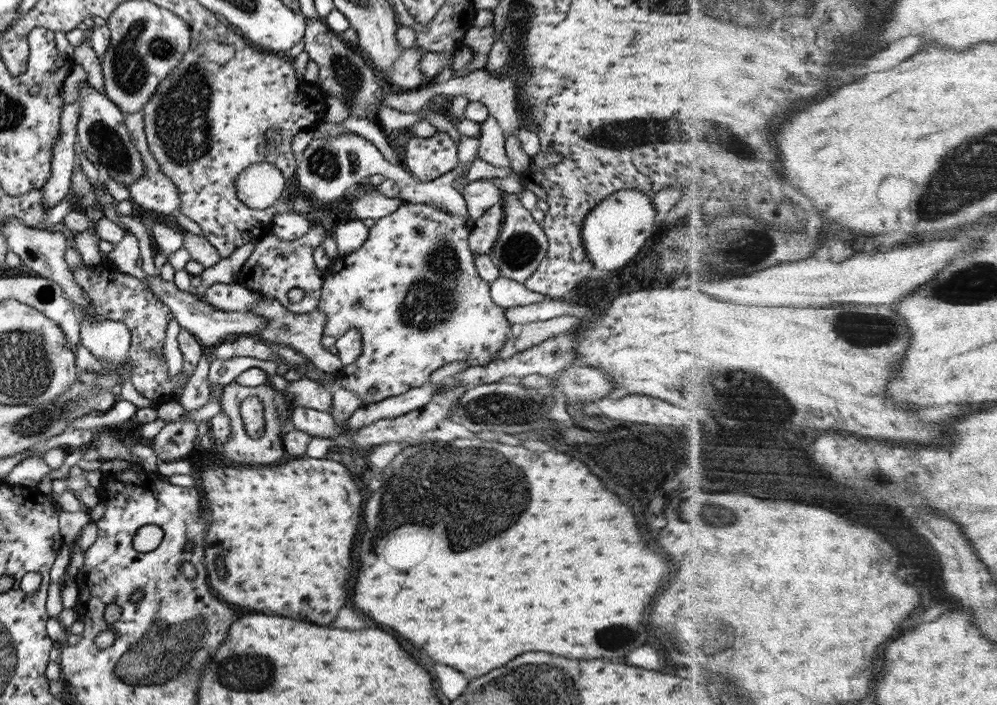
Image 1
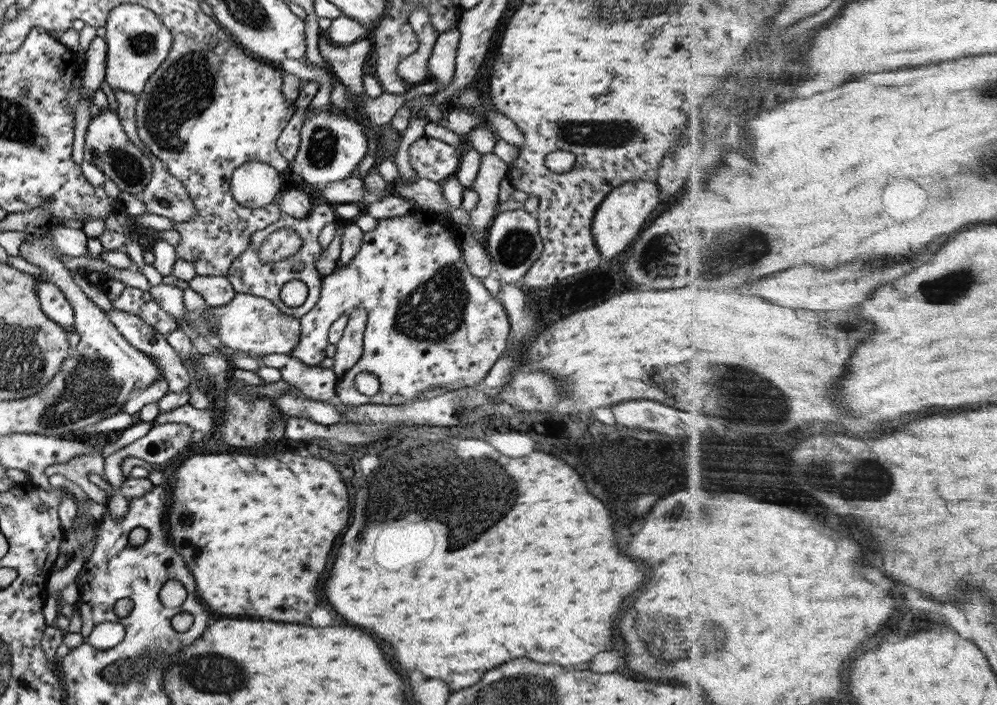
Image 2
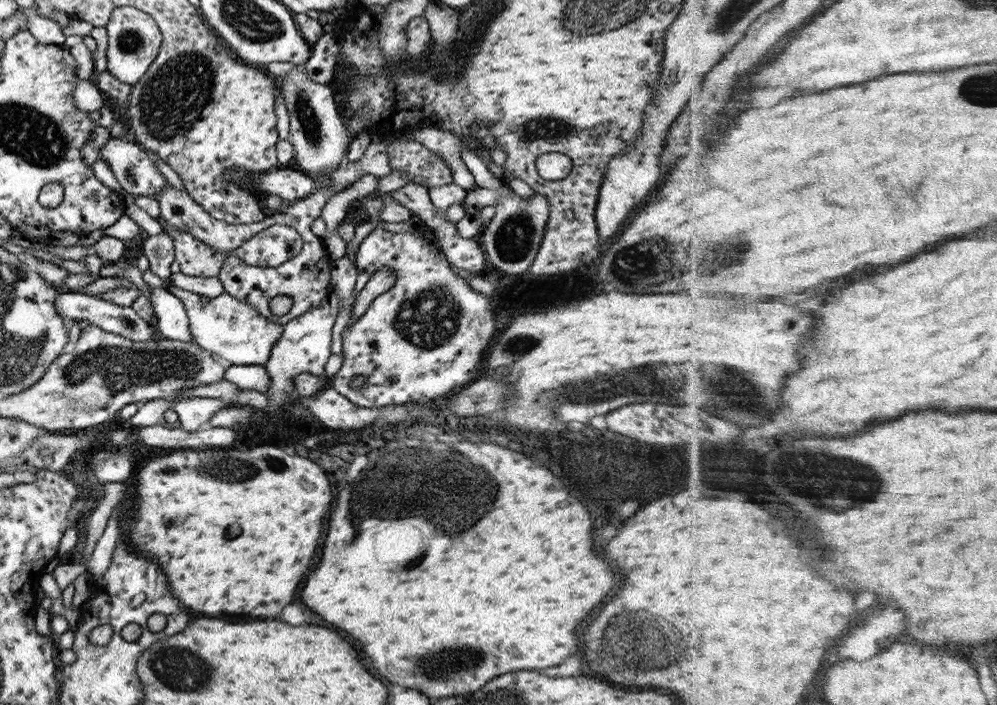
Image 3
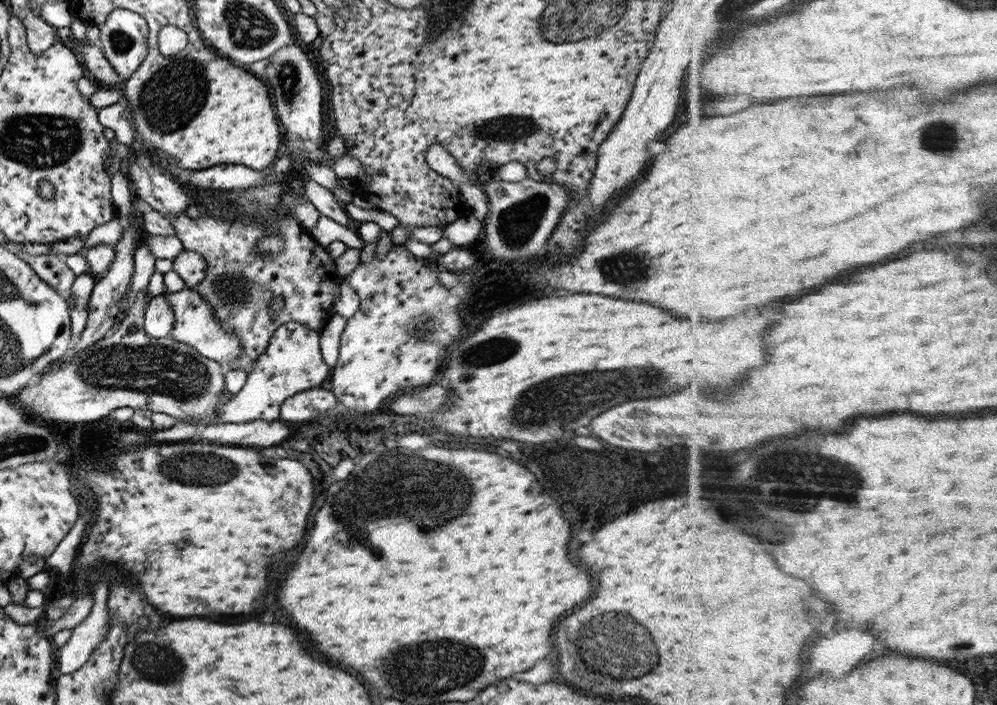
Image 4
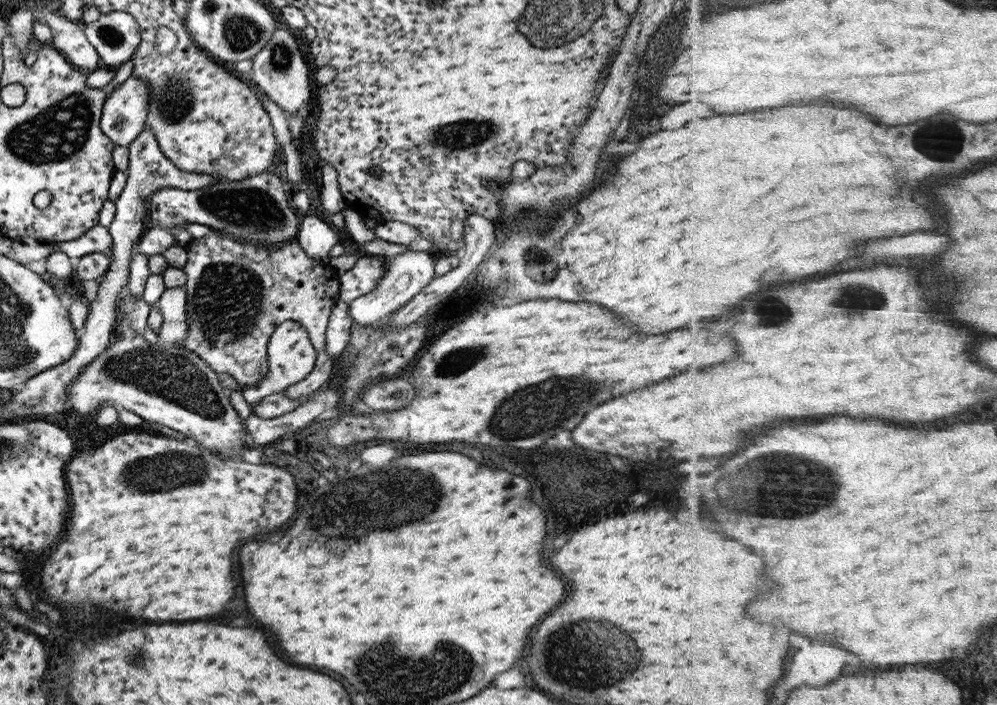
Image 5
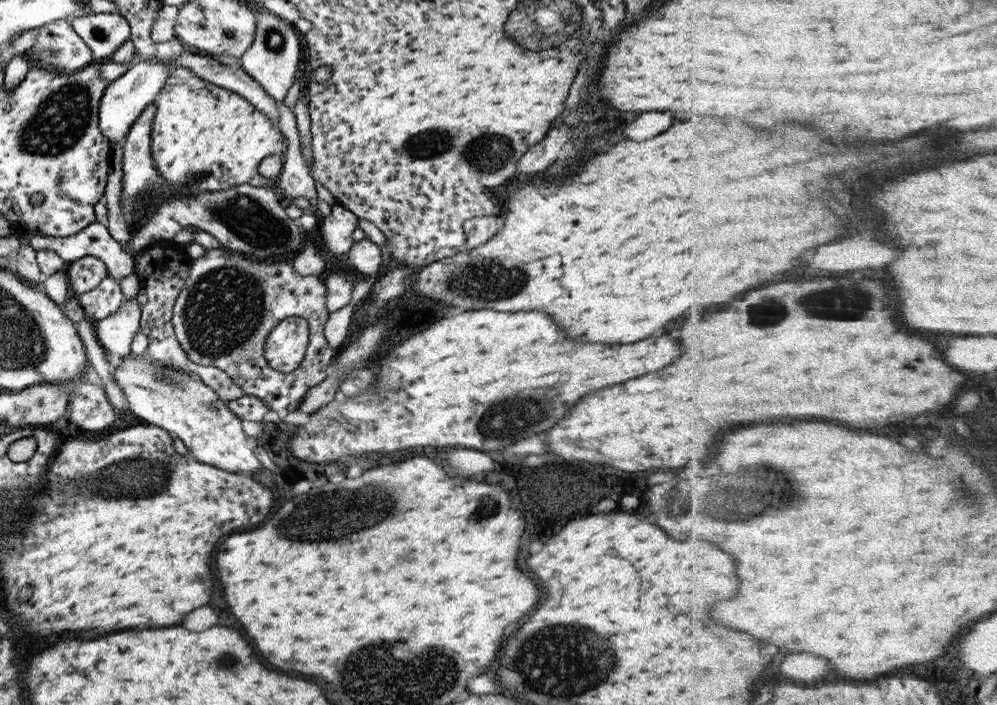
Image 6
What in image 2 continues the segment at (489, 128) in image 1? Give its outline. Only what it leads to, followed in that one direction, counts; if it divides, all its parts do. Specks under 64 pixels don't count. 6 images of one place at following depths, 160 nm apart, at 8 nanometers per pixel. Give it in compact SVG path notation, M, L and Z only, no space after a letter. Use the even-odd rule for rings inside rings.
M492 152L480 155L479 168L470 186L477 194L477 207L468 212L470 222L466 225L471 234L483 231L497 212L499 182L506 178L508 164Z

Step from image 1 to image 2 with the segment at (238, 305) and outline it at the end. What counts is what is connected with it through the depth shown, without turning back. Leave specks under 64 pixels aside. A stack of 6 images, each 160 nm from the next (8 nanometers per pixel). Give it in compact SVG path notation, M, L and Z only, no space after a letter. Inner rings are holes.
M197 276L192 277L188 287L203 298L205 304L211 307L227 304L234 295L234 290L224 276Z

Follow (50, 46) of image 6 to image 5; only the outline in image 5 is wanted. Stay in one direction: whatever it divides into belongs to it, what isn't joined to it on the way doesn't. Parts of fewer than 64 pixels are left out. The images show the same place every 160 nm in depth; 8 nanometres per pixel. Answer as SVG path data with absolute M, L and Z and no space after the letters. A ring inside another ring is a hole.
M57 11L48 13L45 24L51 29L51 40L48 43L73 68L82 72L92 72L102 67L95 49L82 31L81 23L67 20Z

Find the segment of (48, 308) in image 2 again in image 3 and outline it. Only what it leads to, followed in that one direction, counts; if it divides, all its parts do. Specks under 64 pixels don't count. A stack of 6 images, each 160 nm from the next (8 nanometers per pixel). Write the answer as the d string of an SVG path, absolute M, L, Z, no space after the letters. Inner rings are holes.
M60 289L53 306L61 318L71 318L81 323L89 322L105 332L112 332L133 342L153 341L153 338L158 337L155 328L150 323L146 323L131 307L122 307L111 301L104 301L99 296L79 293L77 290Z

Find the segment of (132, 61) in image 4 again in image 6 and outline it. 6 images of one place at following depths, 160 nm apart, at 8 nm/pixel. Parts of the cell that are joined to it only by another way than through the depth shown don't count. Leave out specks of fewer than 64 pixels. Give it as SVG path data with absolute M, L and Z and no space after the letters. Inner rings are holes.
M111 12L92 13L69 19L75 34L89 47L95 62L107 62L113 52L130 35L130 26L121 16Z

